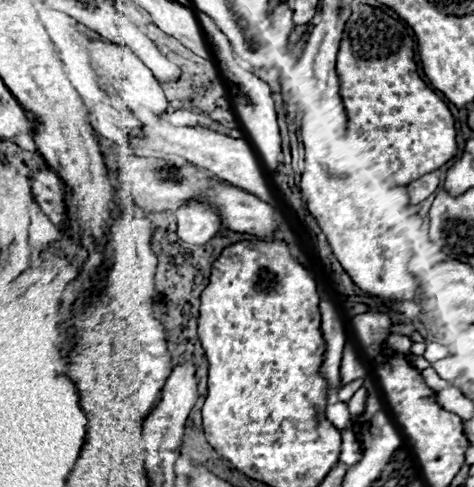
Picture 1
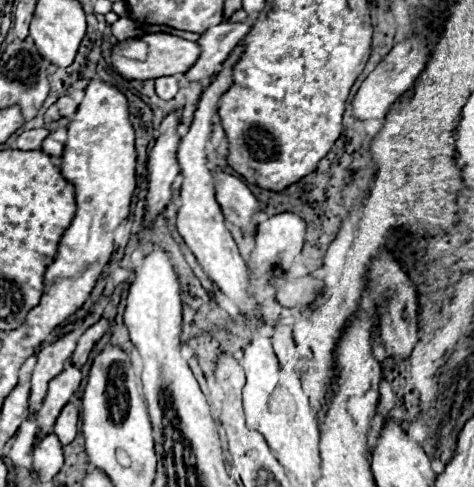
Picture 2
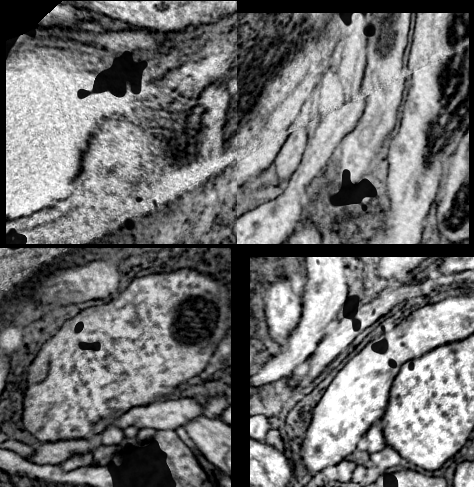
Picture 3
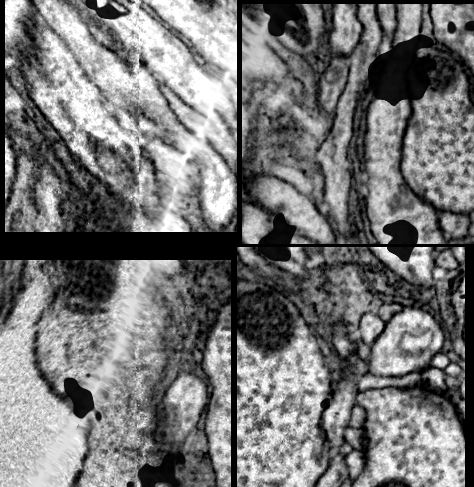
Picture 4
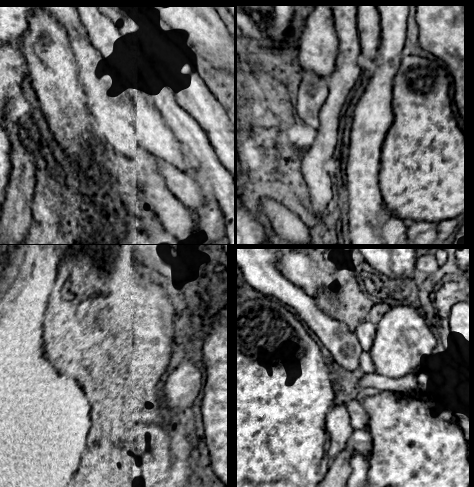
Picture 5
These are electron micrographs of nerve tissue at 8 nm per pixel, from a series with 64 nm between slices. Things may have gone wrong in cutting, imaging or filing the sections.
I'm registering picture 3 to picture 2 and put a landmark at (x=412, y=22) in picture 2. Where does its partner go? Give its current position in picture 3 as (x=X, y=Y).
(x=15, y=315)

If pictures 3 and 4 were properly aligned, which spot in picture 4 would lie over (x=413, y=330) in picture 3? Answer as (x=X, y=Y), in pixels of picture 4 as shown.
(x=375, y=153)

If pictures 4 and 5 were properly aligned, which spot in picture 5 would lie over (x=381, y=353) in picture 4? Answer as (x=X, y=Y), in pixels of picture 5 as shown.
(x=373, y=356)

